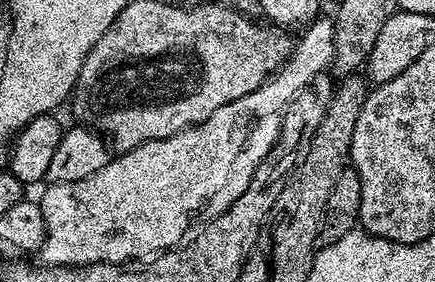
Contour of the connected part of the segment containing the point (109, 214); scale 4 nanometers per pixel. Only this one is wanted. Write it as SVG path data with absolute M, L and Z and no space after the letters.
M317 16L301 32L305 33L295 42L288 62L271 74L262 87L250 91L250 95L242 95L242 99L234 99L234 103L218 107L214 115L189 129L166 139L142 143L129 153L113 156L106 167L102 167L102 171L94 171L94 175L86 175L86 179L49 184L48 190L38 197L44 216L44 242L38 251L39 264L74 266L136 263L179 246L185 240L184 232L200 216L213 219L233 208L250 187L254 171L280 138L284 110L303 89L307 89L323 74L320 73L323 69L327 70L332 64L336 23L331 16L324 16Z

